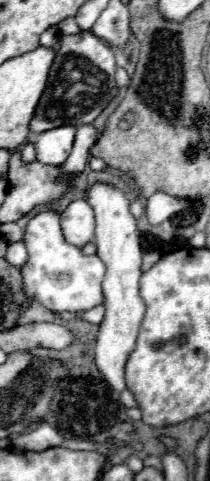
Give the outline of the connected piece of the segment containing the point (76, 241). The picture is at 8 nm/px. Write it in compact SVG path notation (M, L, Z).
M74 200L60 216L66 242L82 248L94 238L94 212L86 200Z

